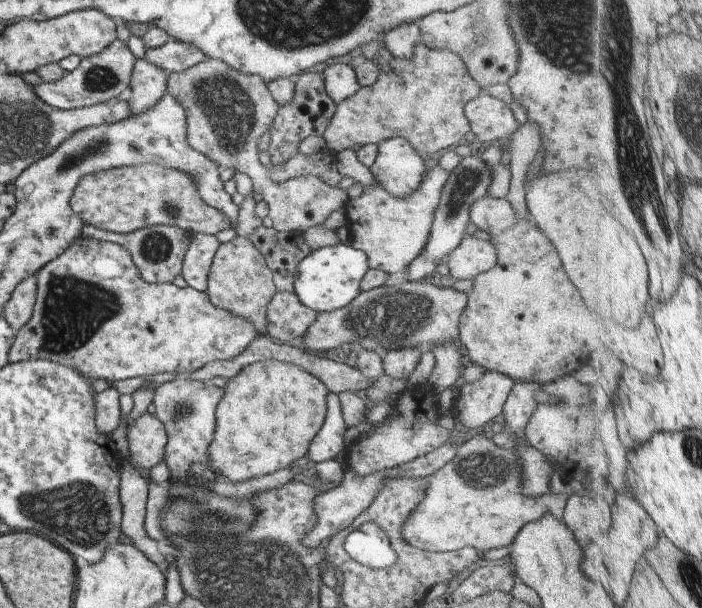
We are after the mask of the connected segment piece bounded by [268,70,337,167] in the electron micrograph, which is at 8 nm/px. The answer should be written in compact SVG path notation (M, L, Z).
M311 70L302 73L300 78L296 80L294 100L277 109L276 118L274 118L272 126L269 126L270 142L268 150L272 152L271 167L280 166L280 164L288 162L294 154L298 154L298 146L304 138L308 138L308 136L322 137L334 116L336 107L336 102L326 92L322 73Z

